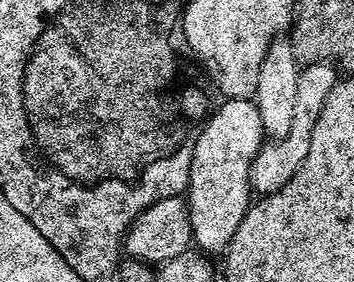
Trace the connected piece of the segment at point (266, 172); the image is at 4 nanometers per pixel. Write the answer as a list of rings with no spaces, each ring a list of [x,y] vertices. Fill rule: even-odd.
[[[319,63],[305,66],[298,74],[298,86],[296,87],[296,107],[294,108],[294,122],[287,137],[277,138],[273,143],[263,144],[262,150],[256,155],[254,166],[250,172],[250,184],[253,192],[258,195],[274,193],[304,163],[304,155],[308,155],[310,137],[314,134],[314,124],[318,121],[320,111],[336,84],[336,69],[333,64]]]

